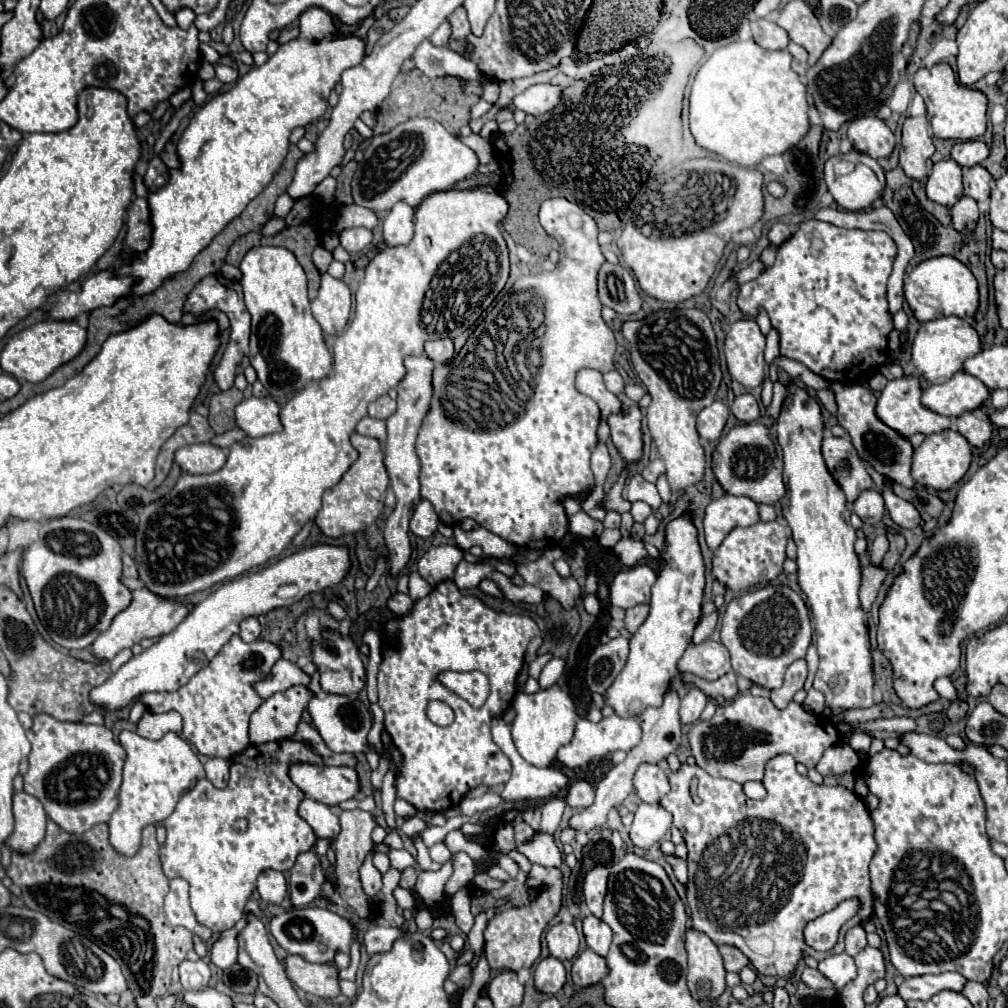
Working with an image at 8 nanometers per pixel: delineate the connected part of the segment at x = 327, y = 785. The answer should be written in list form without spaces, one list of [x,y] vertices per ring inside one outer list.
[[[292,762],[288,770],[290,780],[304,792],[326,806],[336,806],[350,800],[358,792],[358,776],[350,766],[324,766],[308,762]]]

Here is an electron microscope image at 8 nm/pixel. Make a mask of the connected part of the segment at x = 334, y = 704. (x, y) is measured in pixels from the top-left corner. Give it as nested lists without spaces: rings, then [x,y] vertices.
[[[326,694],[324,698],[312,696],[308,702],[308,712],[312,718],[314,728],[320,732],[322,740],[332,752],[350,752],[358,754],[364,752],[368,758],[368,764],[372,770],[378,768],[378,756],[376,752],[366,744],[366,736],[372,728],[372,712],[354,696],[342,696],[342,694]]]

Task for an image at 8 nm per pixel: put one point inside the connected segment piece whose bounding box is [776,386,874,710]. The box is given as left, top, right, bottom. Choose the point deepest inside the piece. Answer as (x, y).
(829, 572)

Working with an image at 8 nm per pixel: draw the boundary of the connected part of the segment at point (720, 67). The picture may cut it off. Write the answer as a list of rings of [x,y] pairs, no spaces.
[[[752,38],[738,40],[724,48],[718,48],[698,70],[690,88],[690,132],[696,144],[708,152],[722,156],[726,162],[752,168],[762,158],[772,154],[784,154],[796,146],[808,132],[808,100],[806,86],[790,68],[792,56],[788,50],[764,50]]]

